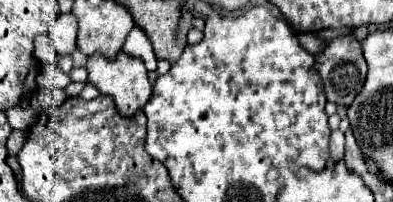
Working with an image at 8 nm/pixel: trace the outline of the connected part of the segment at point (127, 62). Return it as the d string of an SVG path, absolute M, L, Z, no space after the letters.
M125 53L117 55L117 59L113 63L109 63L107 59L101 59L101 55L91 55L87 59L87 73L89 73L89 83L95 85L103 95L109 95L115 101L115 107L123 117L129 117L129 115L135 115L137 111L141 111L153 95L153 87L147 79L147 69L145 69L143 61L129 57Z

